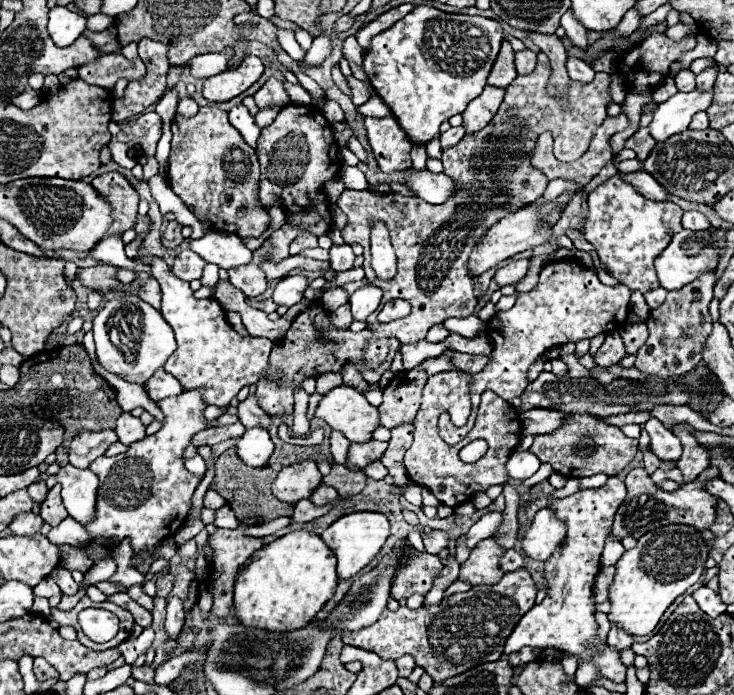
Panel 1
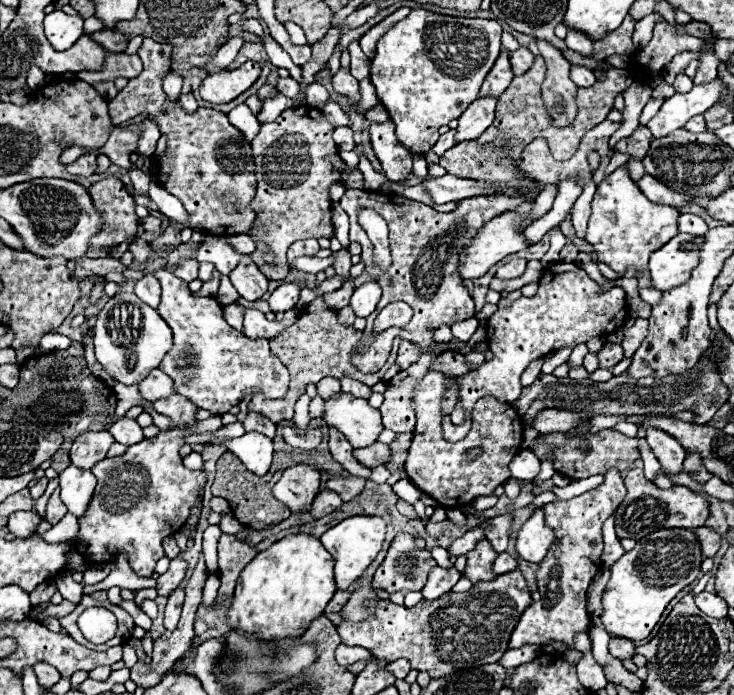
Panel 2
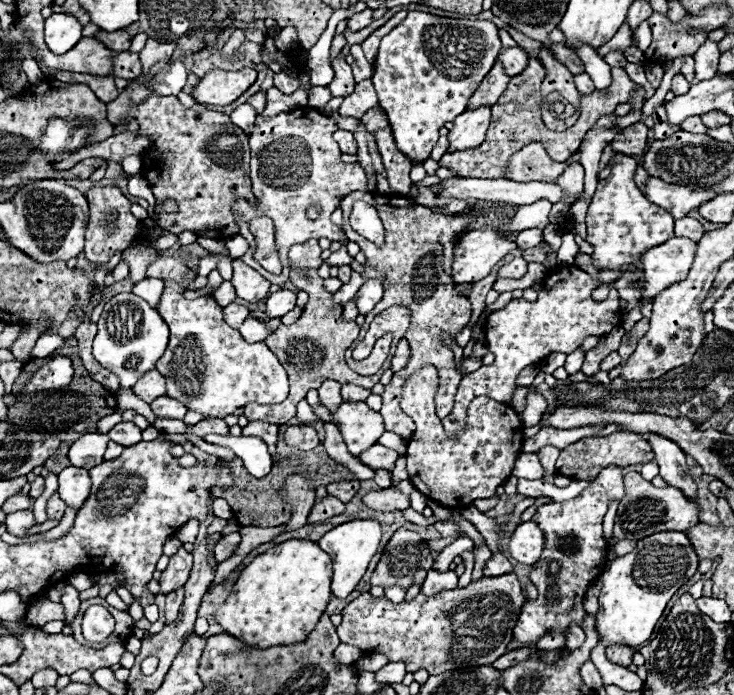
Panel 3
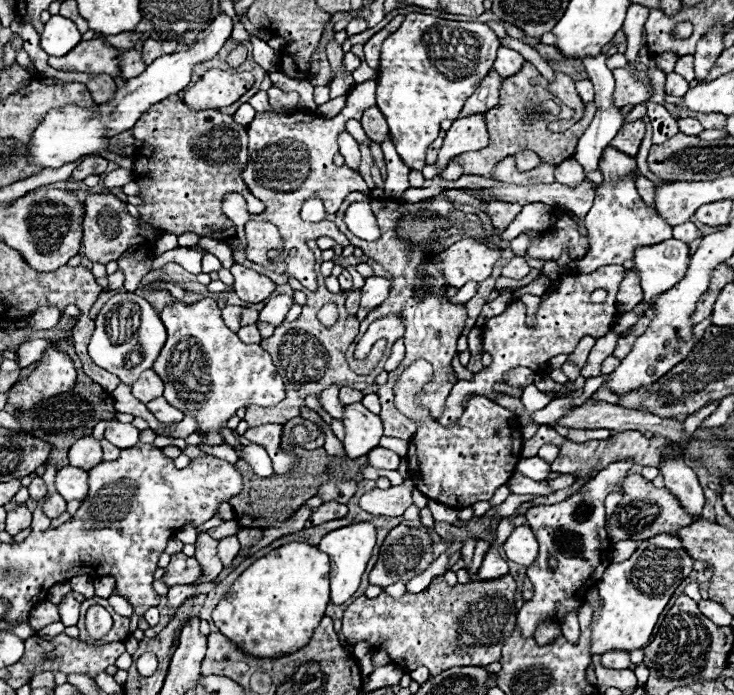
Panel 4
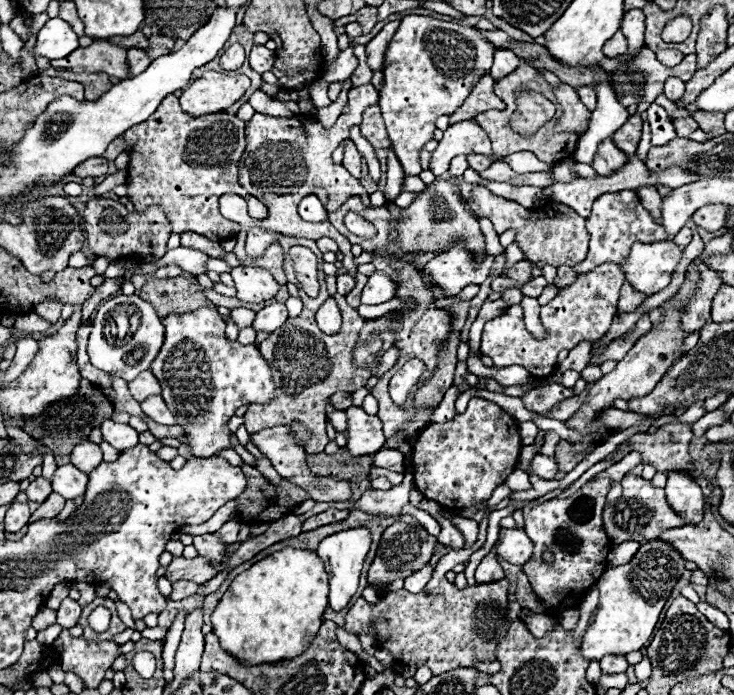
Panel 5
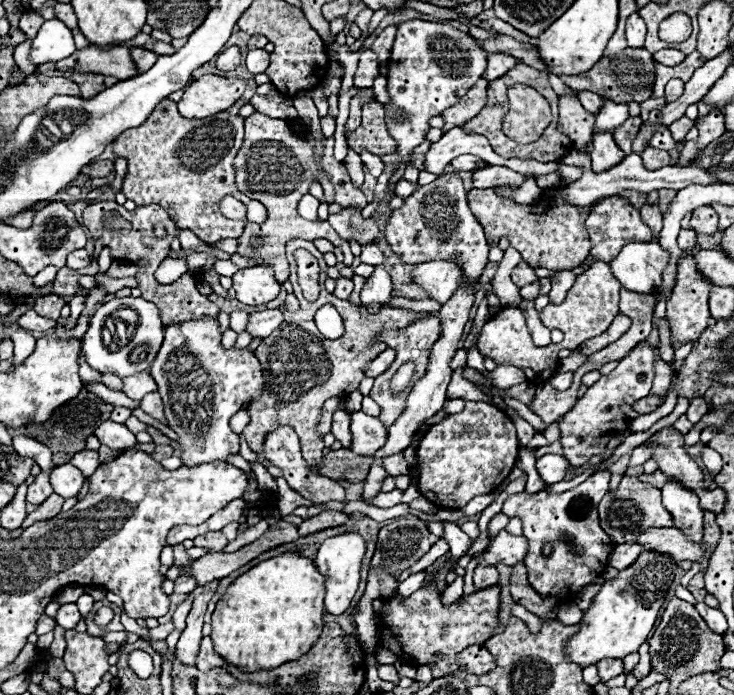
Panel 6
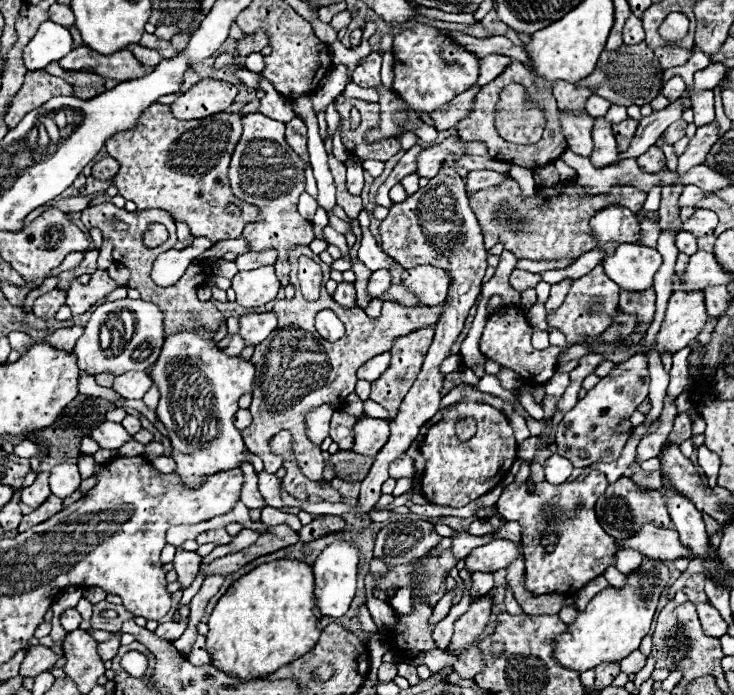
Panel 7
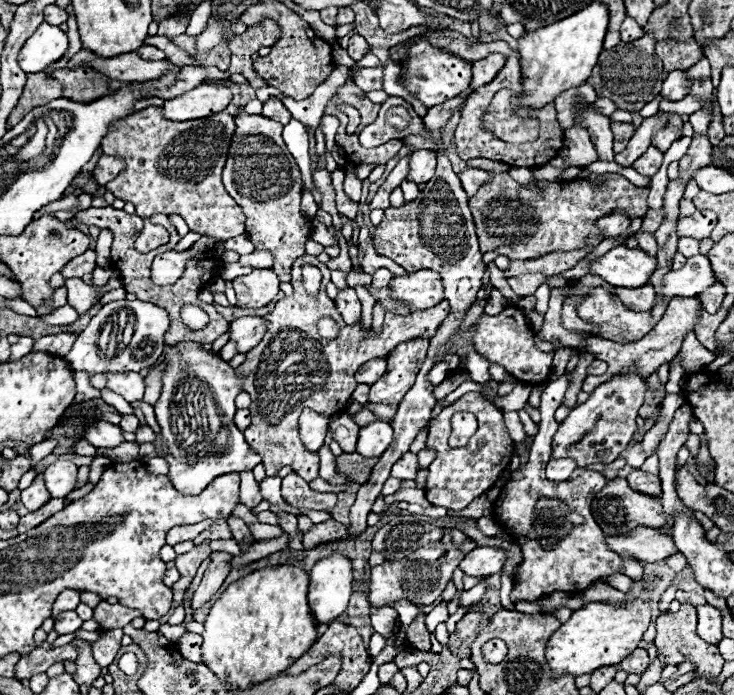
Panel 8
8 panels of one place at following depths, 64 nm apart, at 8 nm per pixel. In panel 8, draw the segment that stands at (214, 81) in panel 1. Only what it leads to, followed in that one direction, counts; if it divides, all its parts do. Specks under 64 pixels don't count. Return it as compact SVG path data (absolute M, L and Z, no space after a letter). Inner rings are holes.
M202 82L200 86L192 88L190 92L176 96L164 102L164 118L184 122L184 120L198 120L222 112L228 102L232 100L232 92L226 86L216 86Z

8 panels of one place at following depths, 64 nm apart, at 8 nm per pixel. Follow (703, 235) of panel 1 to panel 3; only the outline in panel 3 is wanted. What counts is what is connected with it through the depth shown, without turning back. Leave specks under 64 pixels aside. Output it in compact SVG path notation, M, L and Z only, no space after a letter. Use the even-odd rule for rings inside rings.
M672 238L660 244L658 248L650 248L642 256L644 270L644 302L658 296L664 288L684 280L692 266L696 252L696 242L688 238Z

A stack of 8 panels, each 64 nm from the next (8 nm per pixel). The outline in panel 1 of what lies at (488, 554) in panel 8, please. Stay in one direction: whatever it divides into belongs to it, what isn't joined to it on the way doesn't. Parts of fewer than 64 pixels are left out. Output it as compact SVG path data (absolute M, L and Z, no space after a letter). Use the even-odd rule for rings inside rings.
M542 508L532 518L530 526L522 534L520 548L534 560L548 560L556 548L560 548L566 532L564 524L554 518L548 508Z

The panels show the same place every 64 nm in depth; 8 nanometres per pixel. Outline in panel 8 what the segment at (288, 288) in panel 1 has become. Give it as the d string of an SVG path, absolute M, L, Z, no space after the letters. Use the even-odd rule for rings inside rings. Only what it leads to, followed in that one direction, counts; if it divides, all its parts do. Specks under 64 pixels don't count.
M242 316L230 322L230 340L236 342L236 352L246 354L254 348L266 332L264 318L260 316Z

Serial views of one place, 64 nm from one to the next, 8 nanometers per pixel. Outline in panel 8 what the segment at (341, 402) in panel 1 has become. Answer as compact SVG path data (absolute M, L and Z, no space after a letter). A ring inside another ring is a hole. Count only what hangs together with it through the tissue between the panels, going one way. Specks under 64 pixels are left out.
M372 422L360 428L356 452L366 458L380 458L386 452L388 444L392 444L392 426L386 422Z

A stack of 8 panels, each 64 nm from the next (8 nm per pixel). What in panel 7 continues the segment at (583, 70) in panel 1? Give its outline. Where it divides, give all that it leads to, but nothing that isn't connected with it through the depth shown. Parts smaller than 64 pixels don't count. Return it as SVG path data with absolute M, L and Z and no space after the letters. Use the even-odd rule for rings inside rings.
M592 96L588 102L586 102L586 112L590 114L590 116L604 116L604 112L608 112L608 108L612 106L612 102L608 102L608 100L604 100L604 98L600 98L600 96Z

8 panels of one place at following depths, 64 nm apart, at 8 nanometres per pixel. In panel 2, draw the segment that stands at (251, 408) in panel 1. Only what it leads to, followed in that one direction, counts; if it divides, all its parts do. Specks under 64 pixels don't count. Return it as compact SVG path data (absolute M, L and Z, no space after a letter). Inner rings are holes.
M248 412L246 420L244 420L244 430L246 432L260 432L272 440L276 436L276 424L270 422L268 418L260 416L260 414L254 414L254 412Z

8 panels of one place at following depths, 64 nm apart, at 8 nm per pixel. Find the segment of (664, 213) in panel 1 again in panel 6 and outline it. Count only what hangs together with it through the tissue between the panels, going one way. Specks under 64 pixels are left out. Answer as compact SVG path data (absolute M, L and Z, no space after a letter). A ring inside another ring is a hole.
M598 132L592 142L592 170L602 172L612 168L624 158L624 152L616 148L616 142L612 140L612 132ZM612 196L612 198L606 198L602 200L600 204L596 204L586 220L586 228L590 232L590 240L592 240L592 252L590 252L590 258L594 262L602 260L602 262L610 262L618 256L620 248L624 244L630 244L630 242L650 242L652 240L652 232L650 228L642 222L640 218L640 210L630 206L626 200L618 198L618 196Z

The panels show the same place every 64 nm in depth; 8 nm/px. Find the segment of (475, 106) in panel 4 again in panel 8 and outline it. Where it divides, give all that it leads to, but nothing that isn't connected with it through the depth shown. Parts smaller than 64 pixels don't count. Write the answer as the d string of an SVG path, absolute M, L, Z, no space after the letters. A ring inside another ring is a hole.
M452 98L452 100L448 100L448 102L444 102L444 104L436 106L436 108L430 108L430 110L426 112L426 116L422 118L424 124L426 124L426 128L430 128L430 130L444 128L446 122L450 120L452 112L454 112L456 108L460 108L462 102L464 102L462 98Z

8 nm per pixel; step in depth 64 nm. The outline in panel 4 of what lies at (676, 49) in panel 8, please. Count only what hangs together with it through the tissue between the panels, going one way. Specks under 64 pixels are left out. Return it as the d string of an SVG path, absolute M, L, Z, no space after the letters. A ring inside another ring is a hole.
M664 52L664 54L658 54L658 56L656 56L658 68L662 68L666 74L674 70L674 64L676 64L676 62L678 62L678 56L672 54L672 52Z

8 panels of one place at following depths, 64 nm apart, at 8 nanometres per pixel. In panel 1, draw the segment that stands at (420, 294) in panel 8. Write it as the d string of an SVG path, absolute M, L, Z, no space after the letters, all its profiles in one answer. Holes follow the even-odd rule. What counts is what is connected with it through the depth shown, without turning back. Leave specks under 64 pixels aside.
M526 206L526 208L520 208L518 212L512 212L512 216L504 216L504 220L498 220L496 224L492 224L492 228L484 234L484 238L480 240L480 244L476 244L476 248L472 250L472 256L468 258L470 274L480 276L482 272L496 266L500 260L506 260L518 252L524 252L538 244L544 244L546 238L552 236L552 228L546 228L546 226L540 228L540 220L542 220L540 208Z

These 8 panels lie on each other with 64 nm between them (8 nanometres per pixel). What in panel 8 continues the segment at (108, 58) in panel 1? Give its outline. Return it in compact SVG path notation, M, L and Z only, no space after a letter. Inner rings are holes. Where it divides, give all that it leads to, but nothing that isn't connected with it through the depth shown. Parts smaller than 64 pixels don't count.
M142 46L142 48L138 48L136 50L144 60L162 60L164 58L164 52L162 50L158 50L156 46Z

